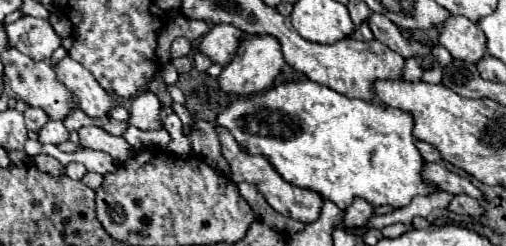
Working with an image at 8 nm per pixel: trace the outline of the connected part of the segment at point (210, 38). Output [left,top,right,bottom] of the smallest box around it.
[200,25,242,65]

